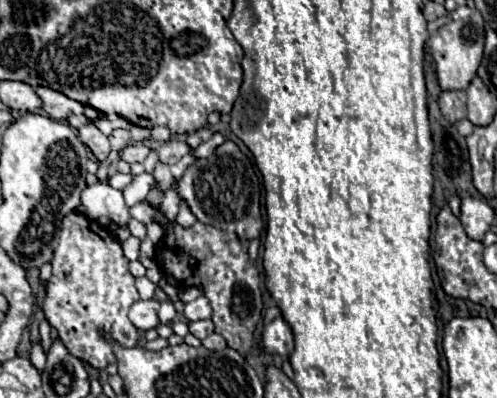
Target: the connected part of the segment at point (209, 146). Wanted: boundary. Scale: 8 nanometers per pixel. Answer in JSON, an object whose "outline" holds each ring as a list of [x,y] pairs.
{"outline":[[[216,132],[210,140],[202,142],[196,150],[192,150],[192,156],[194,156],[194,158],[208,158],[208,156],[210,156],[210,154],[212,154],[212,152],[222,144],[222,142],[224,142],[224,136]]]}

